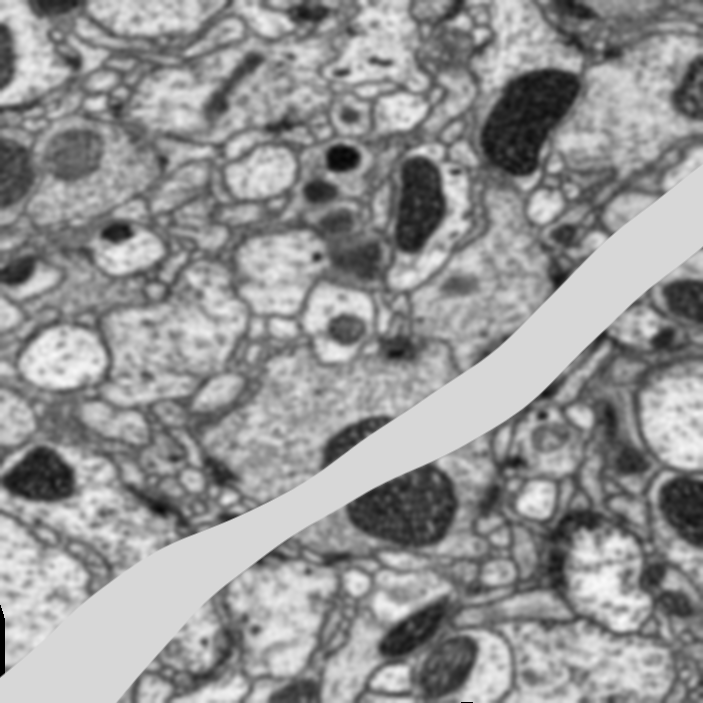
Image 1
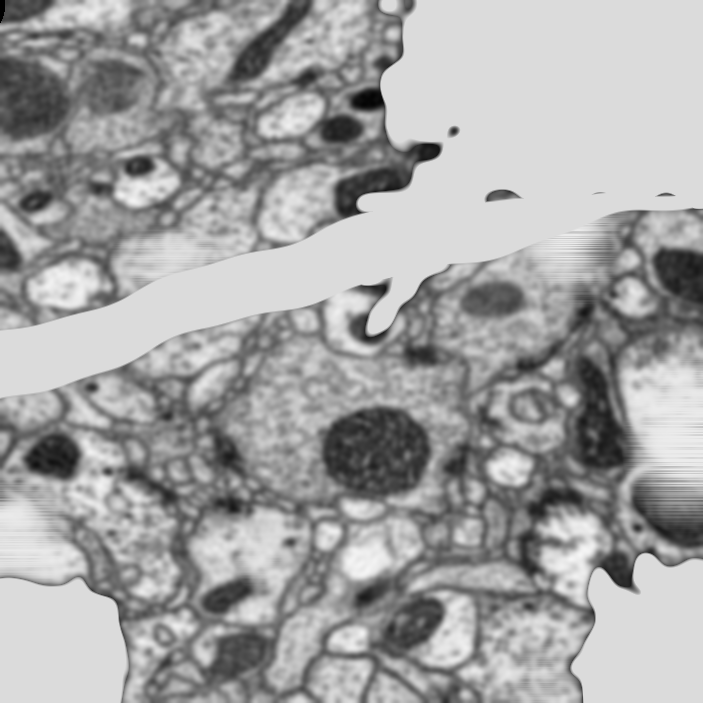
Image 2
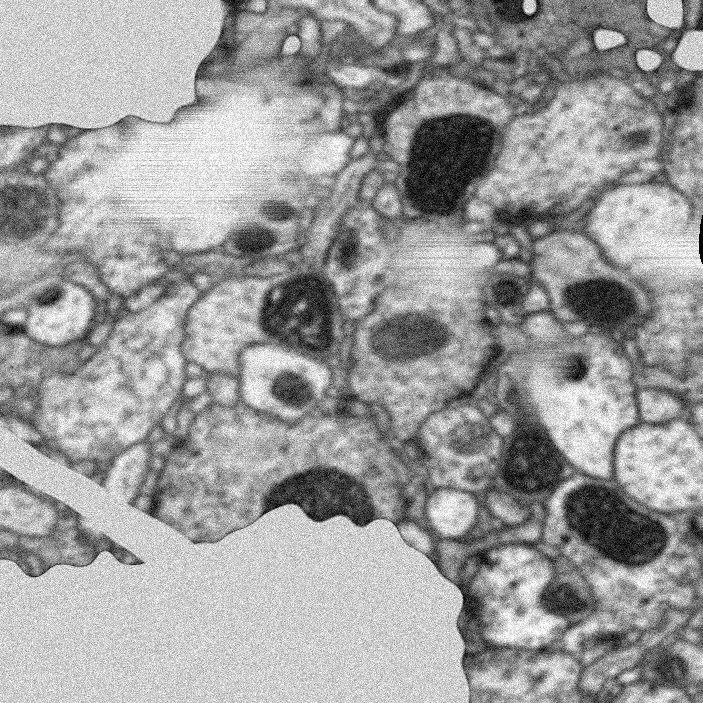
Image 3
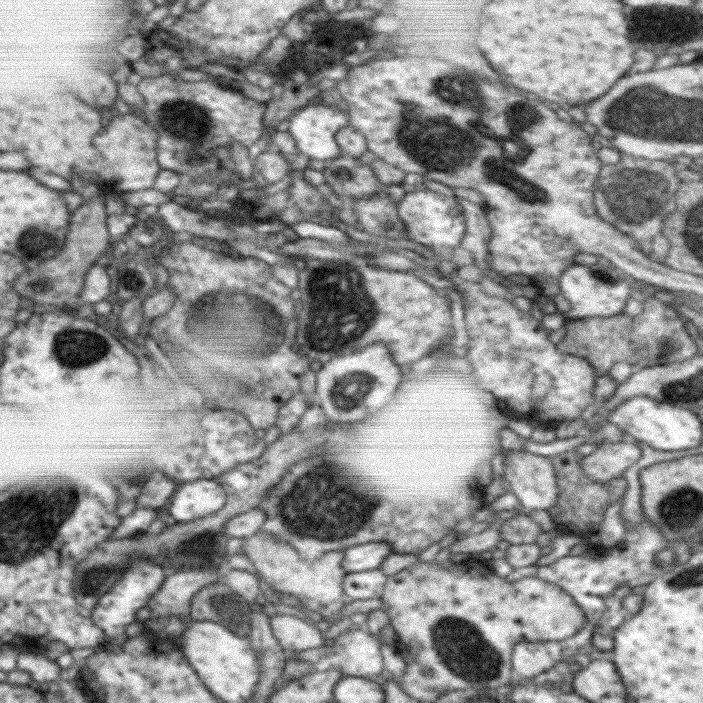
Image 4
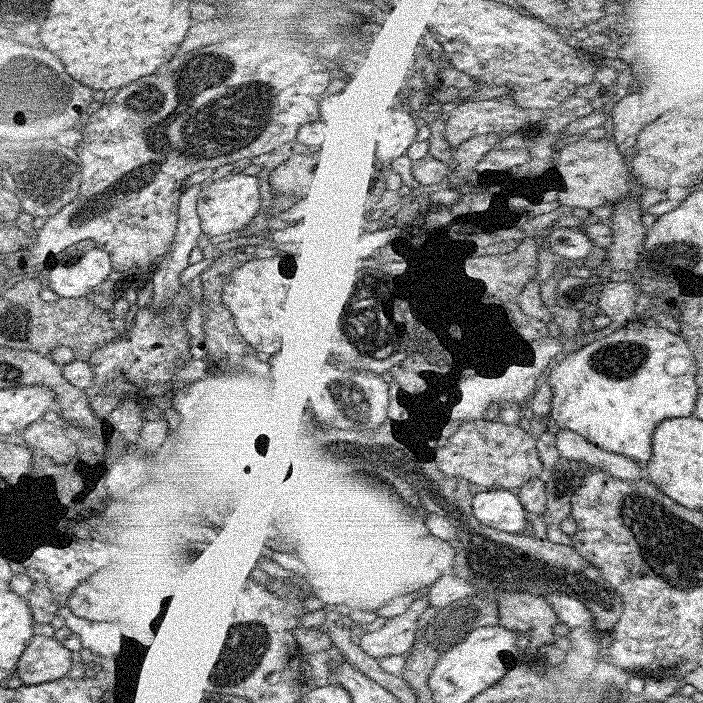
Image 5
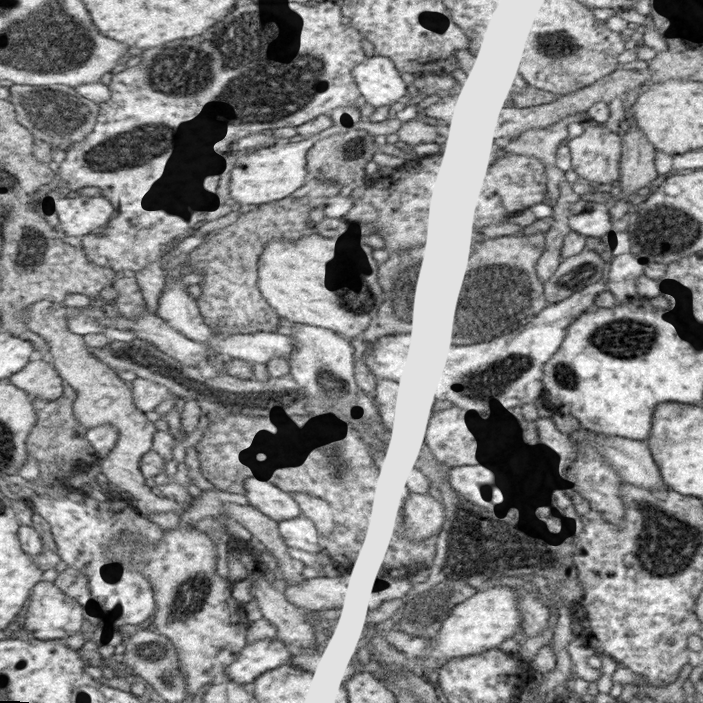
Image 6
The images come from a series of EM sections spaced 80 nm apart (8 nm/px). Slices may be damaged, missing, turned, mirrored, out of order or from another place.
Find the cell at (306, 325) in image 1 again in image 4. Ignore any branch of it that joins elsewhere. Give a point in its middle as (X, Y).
(352, 387)

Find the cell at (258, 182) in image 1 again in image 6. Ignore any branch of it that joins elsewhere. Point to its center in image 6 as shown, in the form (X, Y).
(267, 176)

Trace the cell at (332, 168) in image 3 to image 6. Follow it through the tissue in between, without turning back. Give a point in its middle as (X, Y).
(378, 81)

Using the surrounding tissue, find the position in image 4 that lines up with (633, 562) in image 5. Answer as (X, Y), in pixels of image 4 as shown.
(61, 544)

